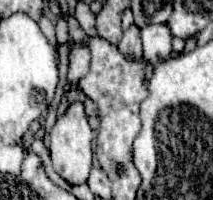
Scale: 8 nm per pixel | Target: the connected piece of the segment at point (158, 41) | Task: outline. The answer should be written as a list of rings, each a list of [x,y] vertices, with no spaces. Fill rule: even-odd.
[[[148,24],[142,28],[142,46],[146,62],[156,64],[172,52],[172,32],[168,24]]]

